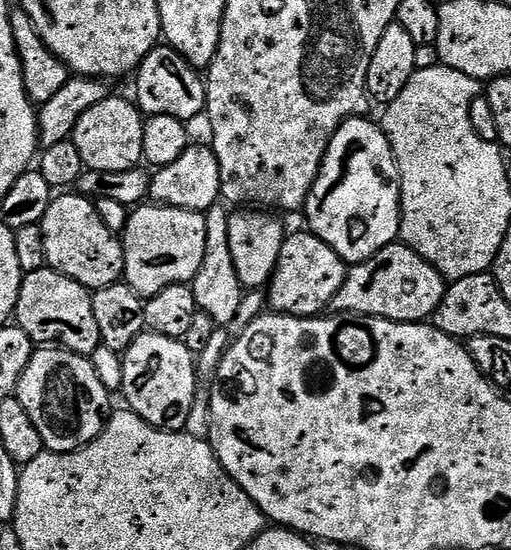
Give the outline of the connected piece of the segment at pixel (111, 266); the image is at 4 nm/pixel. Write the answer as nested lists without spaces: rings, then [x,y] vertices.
[[[69,194],[65,202],[61,219],[57,222],[57,231],[53,234],[53,243],[49,246],[53,262],[57,265],[54,267],[91,292],[118,285],[127,274],[127,250],[121,247],[112,228],[101,219],[100,212],[87,199]]]

